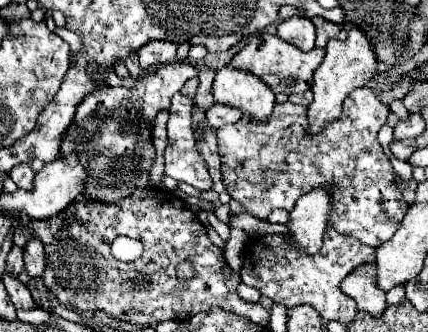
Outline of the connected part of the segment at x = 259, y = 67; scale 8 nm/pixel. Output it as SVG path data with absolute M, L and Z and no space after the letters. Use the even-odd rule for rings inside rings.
M255 35L255 39L251 39L231 61L233 67L239 67L239 69L249 69L253 71L259 79L263 79L273 93L285 93L285 95L291 95L291 93L305 93L311 89L313 85L313 71L321 65L325 57L325 49L311 49L311 51L301 51L293 45L289 45L287 41L279 39L277 35Z

